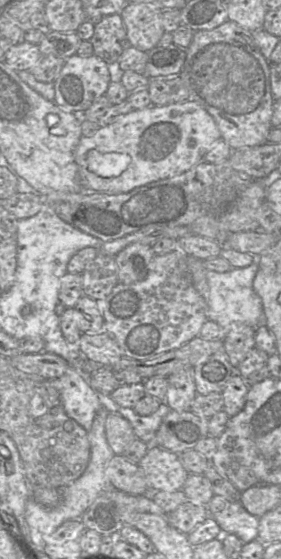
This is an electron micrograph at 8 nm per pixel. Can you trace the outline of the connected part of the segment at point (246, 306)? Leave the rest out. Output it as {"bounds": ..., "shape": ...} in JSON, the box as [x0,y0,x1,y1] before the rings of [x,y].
{"bounds":[206,259,263,328],"shape":[[[257,259],[244,268],[231,268],[228,272],[216,272],[206,269],[208,283],[207,317],[225,328],[231,323],[243,323],[256,328],[263,323],[262,300],[253,288],[253,280],[259,270]]]}

